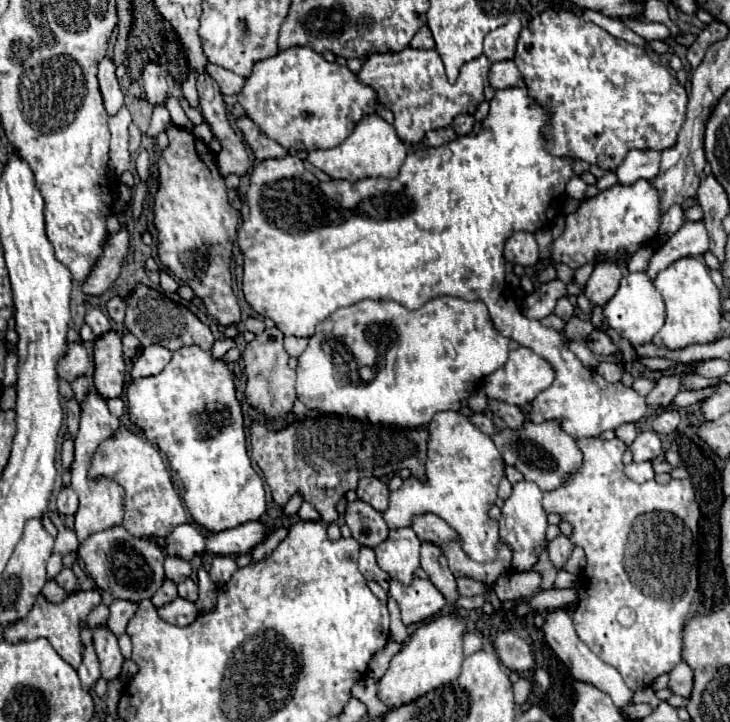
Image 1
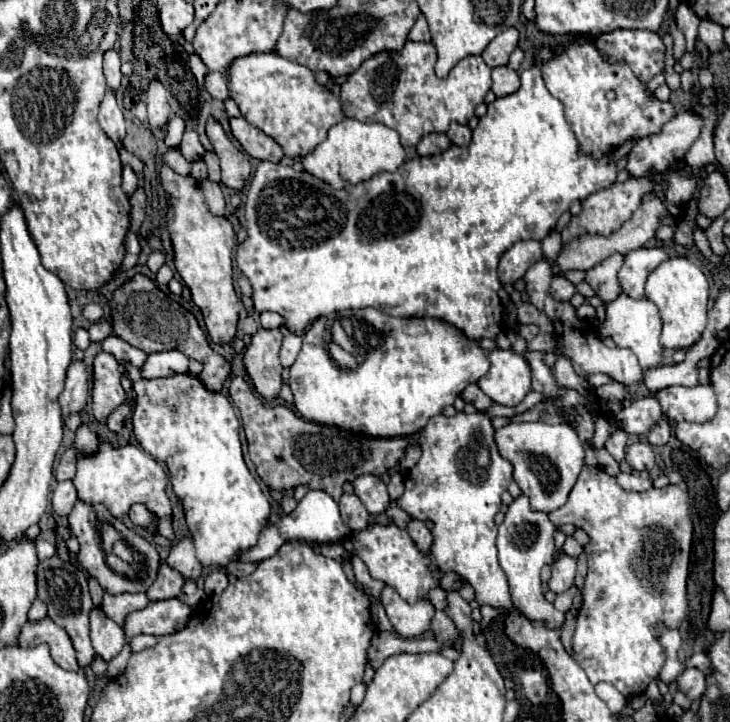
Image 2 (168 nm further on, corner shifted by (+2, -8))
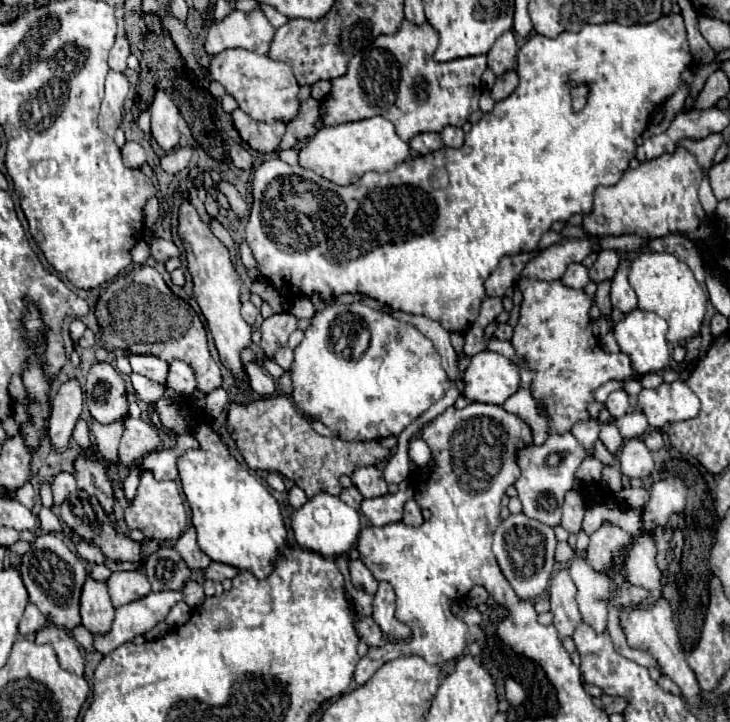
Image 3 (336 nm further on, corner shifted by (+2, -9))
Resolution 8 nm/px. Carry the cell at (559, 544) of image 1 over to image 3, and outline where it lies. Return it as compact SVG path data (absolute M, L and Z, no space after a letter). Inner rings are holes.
M566 568L558 570L558 574L552 578L550 612L554 614L554 626L560 634L560 640L572 636L574 628L582 622L576 604L576 584Z

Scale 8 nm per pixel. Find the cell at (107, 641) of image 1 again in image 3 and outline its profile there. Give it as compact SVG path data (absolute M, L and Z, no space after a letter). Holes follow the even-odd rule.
M92 578L86 580L86 588L82 588L80 598L80 616L82 626L88 628L94 636L110 632L114 622L114 608L104 582L96 582Z

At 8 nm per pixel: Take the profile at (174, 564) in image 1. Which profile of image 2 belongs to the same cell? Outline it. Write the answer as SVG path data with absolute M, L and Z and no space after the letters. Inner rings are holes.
M180 539L176 545L172 545L172 551L168 555L168 565L178 569L186 579L198 579L204 571L202 563L198 563L194 555L194 543L190 539Z

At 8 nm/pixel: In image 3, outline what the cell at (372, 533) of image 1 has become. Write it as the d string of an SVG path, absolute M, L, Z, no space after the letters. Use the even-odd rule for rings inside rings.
M350 486L350 488L344 488L344 490L342 490L340 500L342 500L342 502L346 502L348 506L352 506L354 510L360 510L360 504L362 504L362 494L358 492L358 488Z

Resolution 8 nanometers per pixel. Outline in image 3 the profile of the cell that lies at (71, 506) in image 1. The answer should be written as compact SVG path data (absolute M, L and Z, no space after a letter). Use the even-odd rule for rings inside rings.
M60 472L56 474L54 478L54 484L52 484L52 492L54 492L54 508L58 508L70 494L74 494L78 488L76 488L76 480L74 480L74 474L70 472Z

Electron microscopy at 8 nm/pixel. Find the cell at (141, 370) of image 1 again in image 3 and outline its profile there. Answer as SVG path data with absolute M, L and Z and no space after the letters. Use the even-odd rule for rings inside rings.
M174 360L168 366L170 366L170 370L168 370L166 386L178 394L186 394L186 396L192 394L196 390L196 380L194 380L192 368L182 360Z

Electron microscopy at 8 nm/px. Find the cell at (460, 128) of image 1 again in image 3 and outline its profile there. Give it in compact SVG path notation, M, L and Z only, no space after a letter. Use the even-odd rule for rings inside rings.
M446 126L440 136L442 136L442 140L444 140L444 144L448 148L462 148L462 144L464 144L464 132L462 132L462 128Z

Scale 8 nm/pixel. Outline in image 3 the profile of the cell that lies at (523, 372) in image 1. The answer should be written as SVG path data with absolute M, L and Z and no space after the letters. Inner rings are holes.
M484 350L472 356L464 382L464 396L470 402L504 404L520 386L520 368L506 356Z

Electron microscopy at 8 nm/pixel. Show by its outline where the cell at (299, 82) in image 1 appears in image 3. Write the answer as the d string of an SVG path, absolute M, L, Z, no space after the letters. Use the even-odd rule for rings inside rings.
M230 48L210 58L210 74L220 82L226 92L238 102L238 106L258 122L292 122L300 114L300 84L296 82L292 68L286 62L274 60L242 48Z

